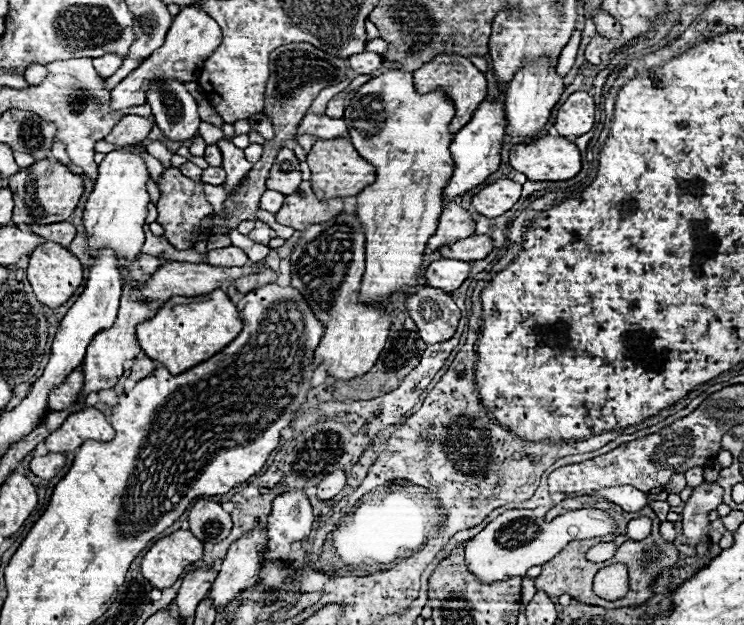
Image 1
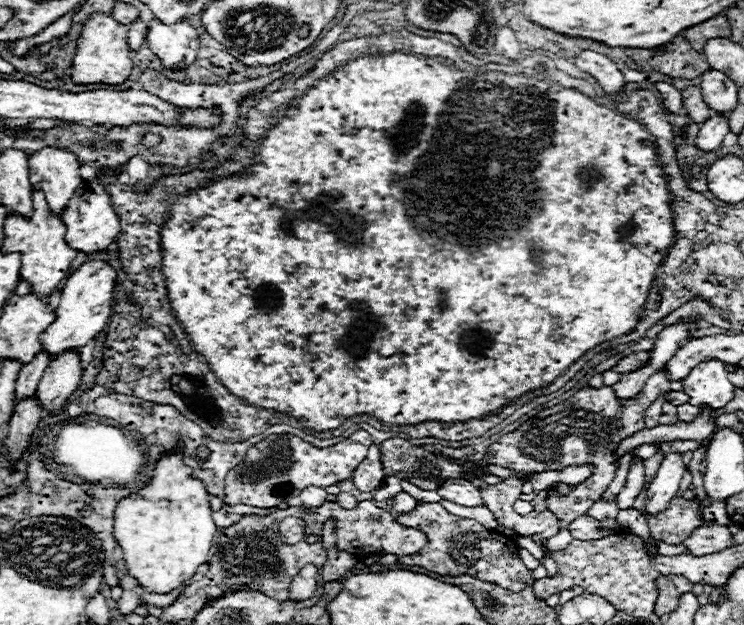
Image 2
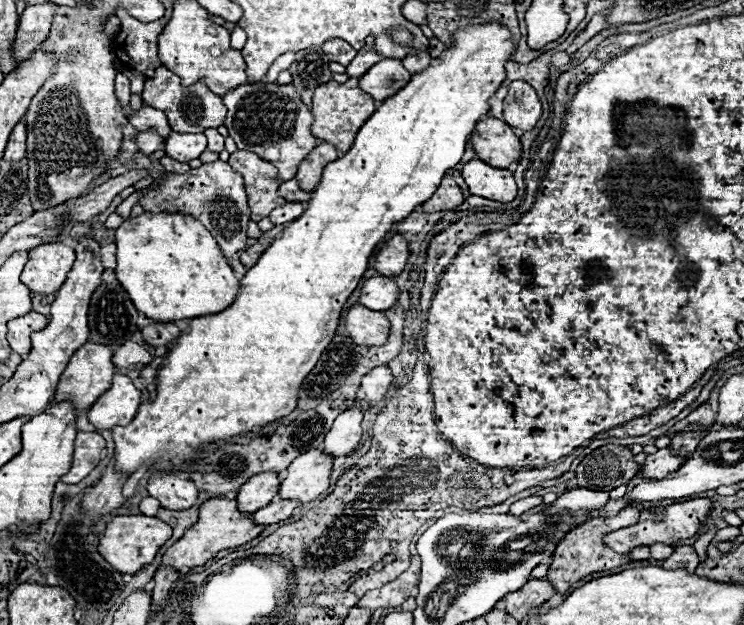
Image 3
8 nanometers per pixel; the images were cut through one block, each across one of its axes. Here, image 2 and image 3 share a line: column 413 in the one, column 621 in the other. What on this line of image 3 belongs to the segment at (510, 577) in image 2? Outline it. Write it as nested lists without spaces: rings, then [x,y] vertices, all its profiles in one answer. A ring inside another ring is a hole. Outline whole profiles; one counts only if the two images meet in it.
[[[624,508],[624,512],[620,512],[618,516],[612,516],[608,520],[588,520],[580,526],[576,526],[574,530],[570,530],[556,546],[554,554],[552,554],[552,564],[548,568],[548,574],[546,574],[546,580],[554,586],[556,594],[564,594],[574,582],[582,580],[584,576],[592,574],[592,572],[600,572],[600,570],[612,570],[612,568],[618,568],[626,562],[630,562],[630,556],[628,554],[616,554],[612,552],[610,548],[604,546],[602,542],[602,536],[608,534],[608,532],[614,532],[618,528],[624,528],[624,526],[632,526],[638,522],[638,508]]]

